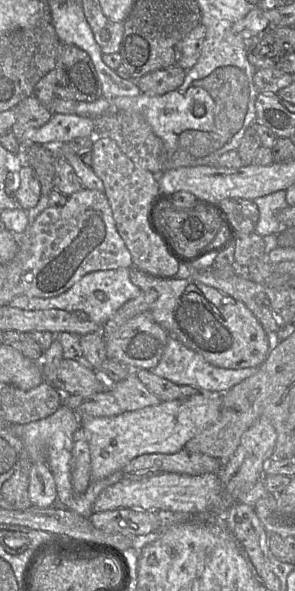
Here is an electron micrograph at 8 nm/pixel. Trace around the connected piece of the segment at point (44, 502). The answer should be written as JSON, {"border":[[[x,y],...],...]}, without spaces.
{"border":[[[45,461],[31,465],[28,493],[33,506],[48,508],[57,504],[56,482]]]}

